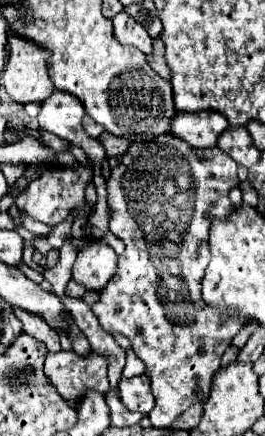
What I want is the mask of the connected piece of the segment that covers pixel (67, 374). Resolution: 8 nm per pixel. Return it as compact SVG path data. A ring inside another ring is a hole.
M73 351L49 353L45 361L45 375L57 393L77 409L79 401L89 391L99 391L107 395L109 379L107 379L107 359L91 353L89 357L81 357Z

